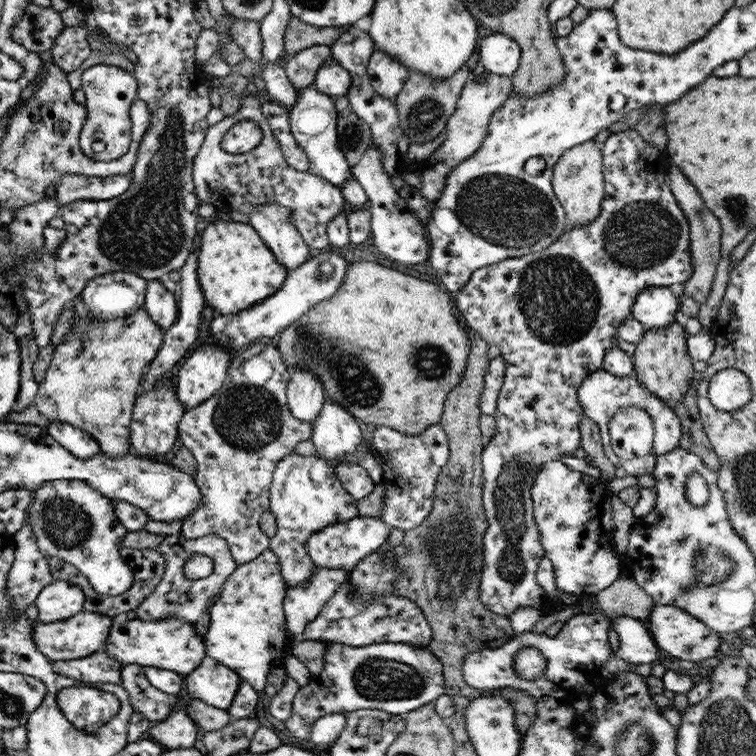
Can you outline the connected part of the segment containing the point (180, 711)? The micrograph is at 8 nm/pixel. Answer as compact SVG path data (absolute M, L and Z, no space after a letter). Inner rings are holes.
M177 697L171 706L171 714L166 720L158 722L145 738L160 741L168 749L194 748L198 730L196 722L192 721L188 715L188 705L190 698Z

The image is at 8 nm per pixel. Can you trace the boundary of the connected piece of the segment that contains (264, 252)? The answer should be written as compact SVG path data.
M230 221L204 225L198 238L198 280L208 307L216 314L236 314L275 295L289 274L251 224Z

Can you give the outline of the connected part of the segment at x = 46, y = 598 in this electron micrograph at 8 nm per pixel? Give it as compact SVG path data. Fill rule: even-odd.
M67 580L52 581L35 600L38 619L45 623L71 619L83 611L86 600L86 593L77 584Z

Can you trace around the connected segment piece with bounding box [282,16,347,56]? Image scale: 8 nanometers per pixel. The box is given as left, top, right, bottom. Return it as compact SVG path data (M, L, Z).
M292 16L288 22L288 28L284 31L282 54L293 56L314 45L328 45L330 47L345 29L347 28L317 28L302 23L298 18Z

